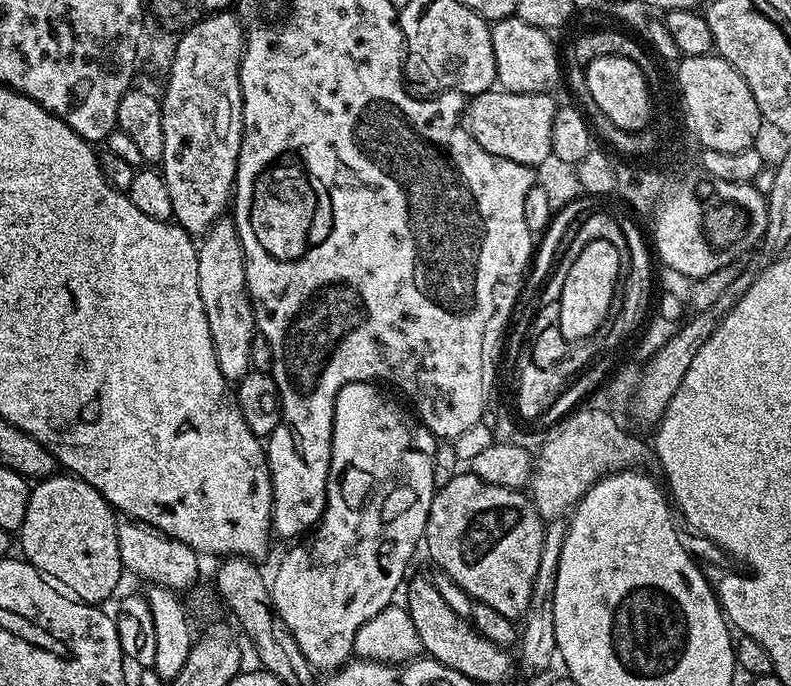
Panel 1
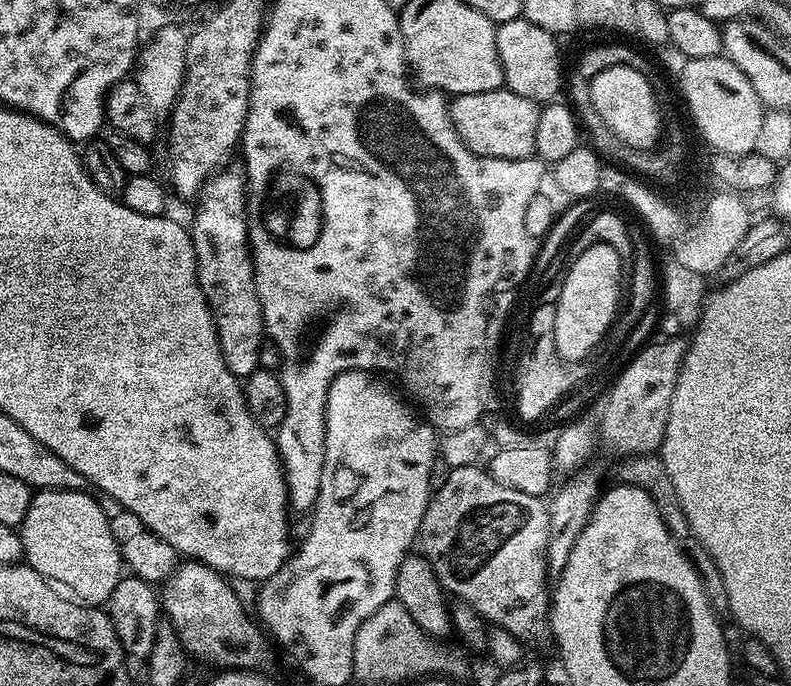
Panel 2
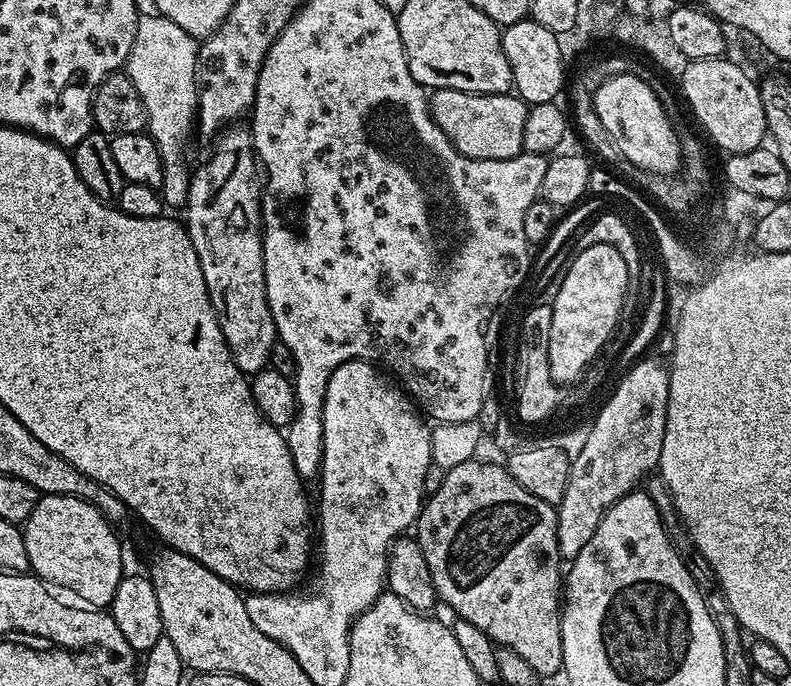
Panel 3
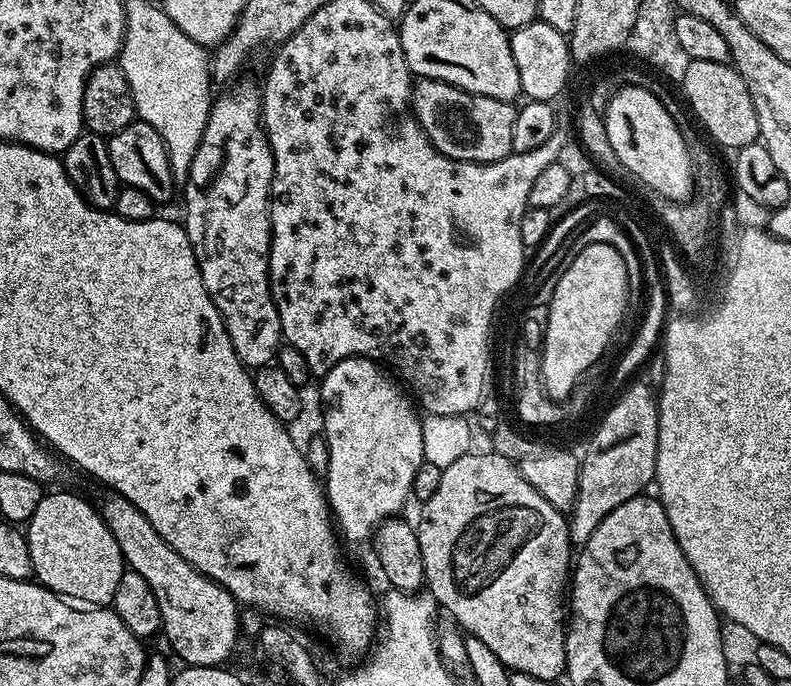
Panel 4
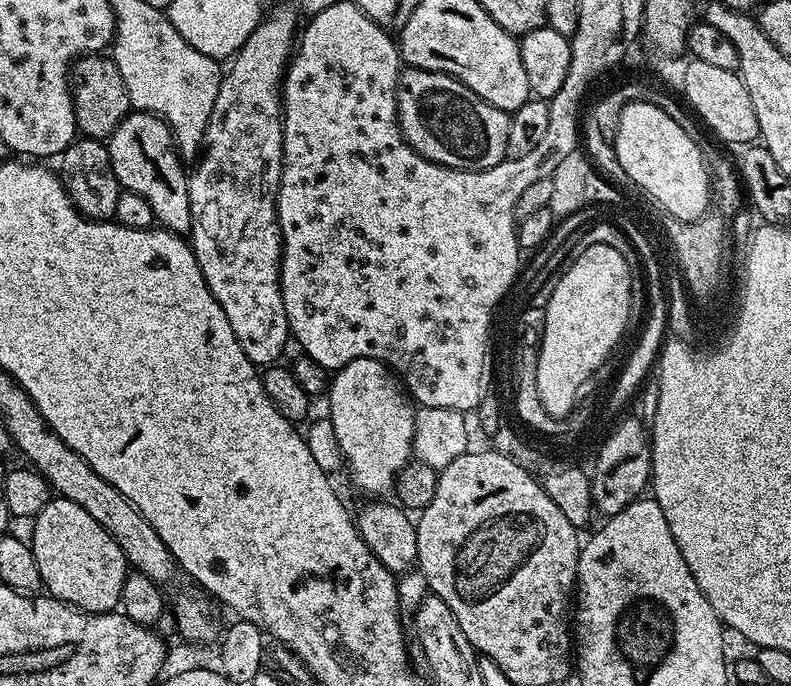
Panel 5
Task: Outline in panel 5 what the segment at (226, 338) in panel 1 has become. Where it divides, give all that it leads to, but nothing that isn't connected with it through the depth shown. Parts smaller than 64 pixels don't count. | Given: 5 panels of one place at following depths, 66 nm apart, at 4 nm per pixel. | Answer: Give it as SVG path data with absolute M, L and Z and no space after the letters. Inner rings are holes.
M276 8L269 16L267 13L260 23L256 25L255 30L250 34L250 38L246 38L246 42L241 46L239 52L231 57L230 63L223 73L221 88L218 90L214 108L210 113L209 122L205 128L203 143L199 148L199 153L194 163L191 165L193 168L190 168L188 177L188 197L190 198L190 214L192 215L190 243L193 252L196 254L196 261L206 278L206 286L210 290L210 294L214 294L218 306L222 306L222 310L226 310L226 319L230 322L230 330L234 330L234 338L238 338L238 346L242 346L242 351L245 352L246 358L250 358L250 362L257 366L271 366L277 363L281 359L280 355L284 352L283 344L289 343L290 340L288 319L286 318L286 310L282 306L282 290L280 289L280 223L276 217L276 195L280 189L280 175L284 165L282 85L284 83L284 73L288 70L294 45L298 40L298 24L296 28L297 9L293 8Z

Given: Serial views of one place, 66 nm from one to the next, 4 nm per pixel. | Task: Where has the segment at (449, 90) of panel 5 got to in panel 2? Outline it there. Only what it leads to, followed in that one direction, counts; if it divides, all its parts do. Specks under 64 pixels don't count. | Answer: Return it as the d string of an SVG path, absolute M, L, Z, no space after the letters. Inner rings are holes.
M507 87L490 90L482 94L462 94L452 96L448 113L454 122L454 130L462 138L464 145L474 154L486 158L502 158L503 160L527 160L536 151L536 135L538 134L538 118L541 105L530 98L522 98L522 94L514 94Z

